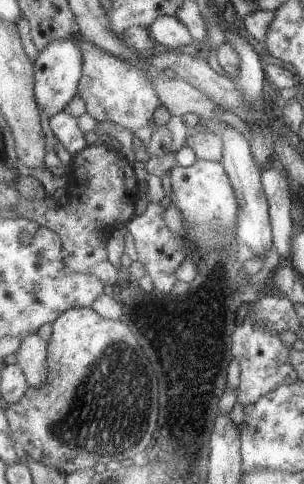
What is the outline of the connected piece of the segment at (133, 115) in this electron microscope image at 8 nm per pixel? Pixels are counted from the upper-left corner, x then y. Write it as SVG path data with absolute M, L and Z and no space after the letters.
M80 39L84 68L79 95L84 98L89 114L97 122L114 122L129 129L132 133L148 126L155 118L162 100L157 88L144 70L138 70L133 64L120 60L108 51L98 47L93 41Z

